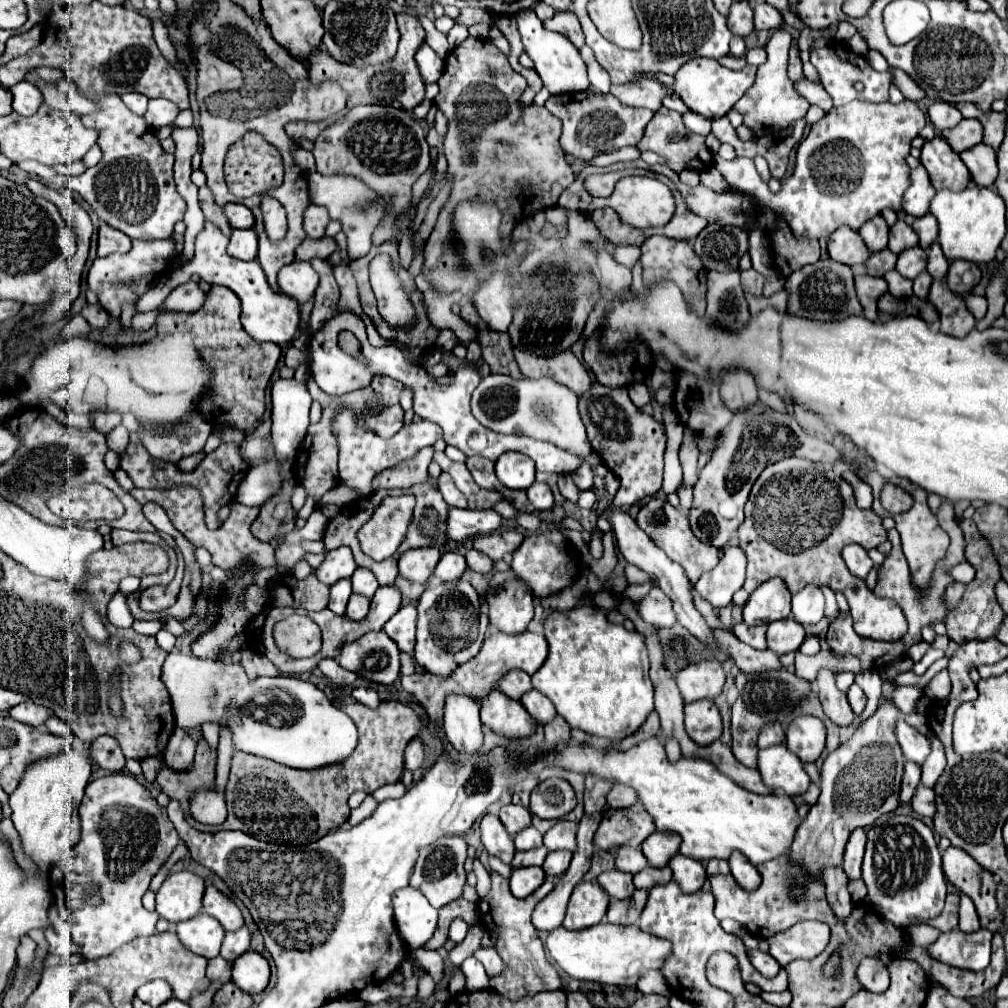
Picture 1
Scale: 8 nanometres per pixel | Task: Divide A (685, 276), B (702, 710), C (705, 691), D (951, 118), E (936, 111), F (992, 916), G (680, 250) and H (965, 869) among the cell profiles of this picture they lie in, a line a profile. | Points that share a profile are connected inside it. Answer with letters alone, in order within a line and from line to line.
A G
B
C
D E
F H

